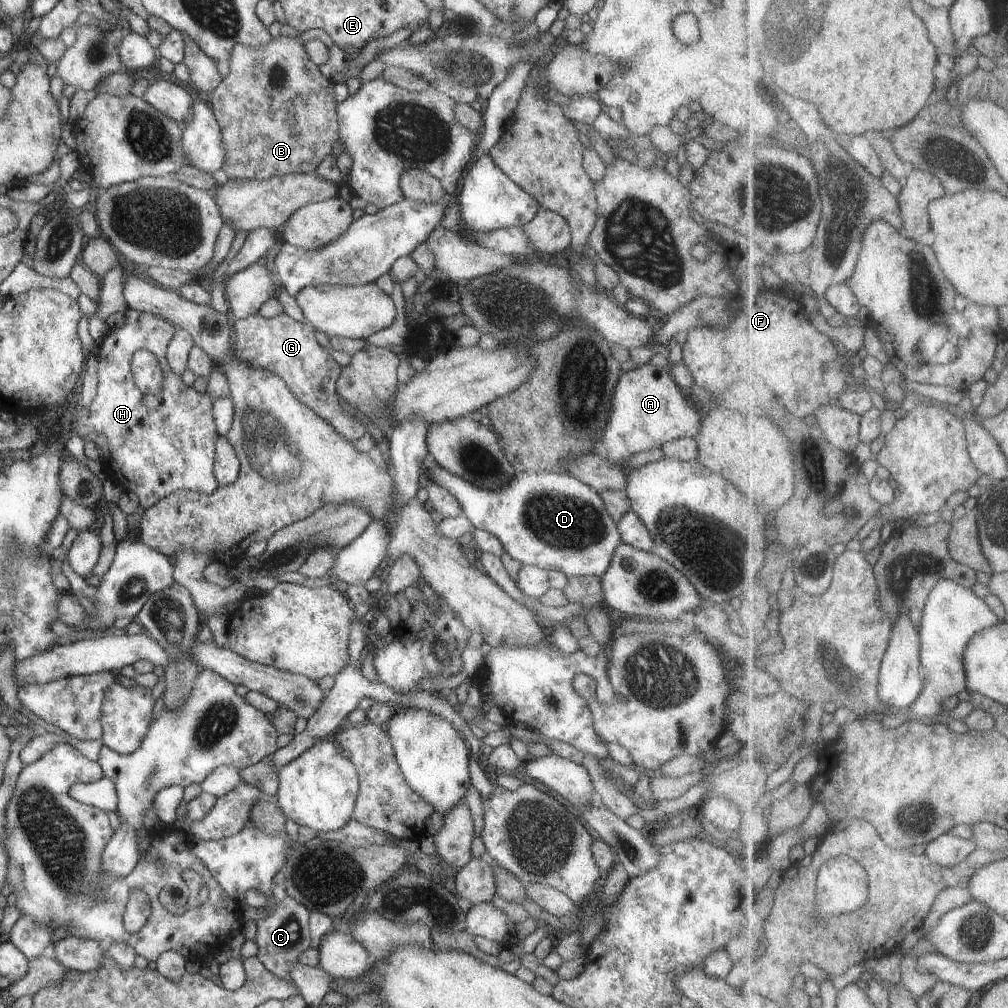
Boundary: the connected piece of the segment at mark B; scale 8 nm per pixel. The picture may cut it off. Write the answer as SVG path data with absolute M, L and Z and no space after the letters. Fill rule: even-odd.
M296 37L272 38L264 47L236 45L229 73L212 91L212 110L225 144L223 170L230 179L314 174L339 139L335 84L324 77Z

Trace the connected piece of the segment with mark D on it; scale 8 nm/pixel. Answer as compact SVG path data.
M430 456L424 460L421 468L434 483L457 498L464 516L468 517L474 528L488 531L498 538L505 552L523 565L540 567L549 572L560 571L568 578L601 577L606 572L614 551L622 542L617 524L610 518L602 497L590 485L566 472L524 471L516 473L511 482L488 489L452 474L434 462Z

